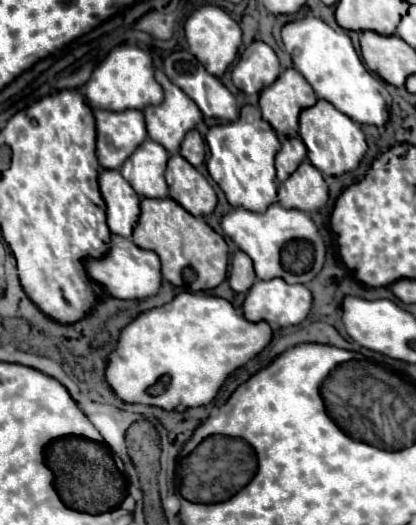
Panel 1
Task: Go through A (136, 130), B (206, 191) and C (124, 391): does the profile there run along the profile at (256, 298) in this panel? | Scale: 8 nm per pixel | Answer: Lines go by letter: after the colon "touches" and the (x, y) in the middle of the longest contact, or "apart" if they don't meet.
A: apart
B: apart
C: touches (256, 321)

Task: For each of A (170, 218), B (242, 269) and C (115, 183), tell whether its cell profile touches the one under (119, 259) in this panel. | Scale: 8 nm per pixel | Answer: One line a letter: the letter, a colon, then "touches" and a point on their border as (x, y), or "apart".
A: touches (150, 250)
B: apart
C: touches (120, 235)

